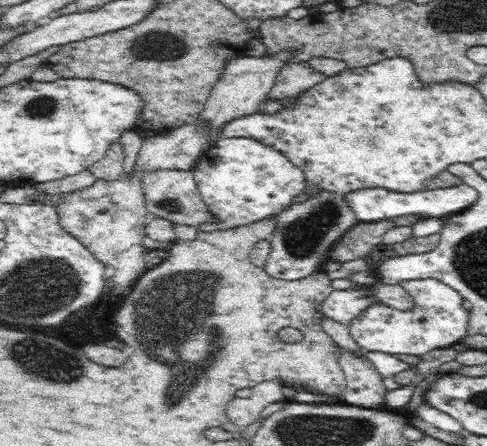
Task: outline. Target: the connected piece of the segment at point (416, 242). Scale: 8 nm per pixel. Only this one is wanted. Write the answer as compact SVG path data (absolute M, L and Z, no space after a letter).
M432 234L425 238L409 238L397 244L386 245L381 243L367 253L364 260L368 263L369 268L377 264L381 256L401 256L401 254L421 254L425 251L433 250L439 242L440 235Z

